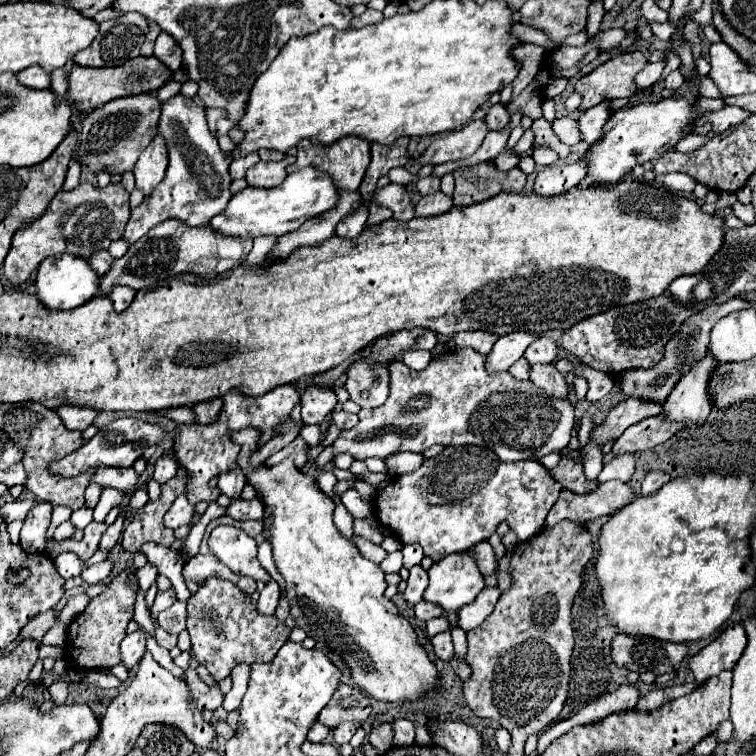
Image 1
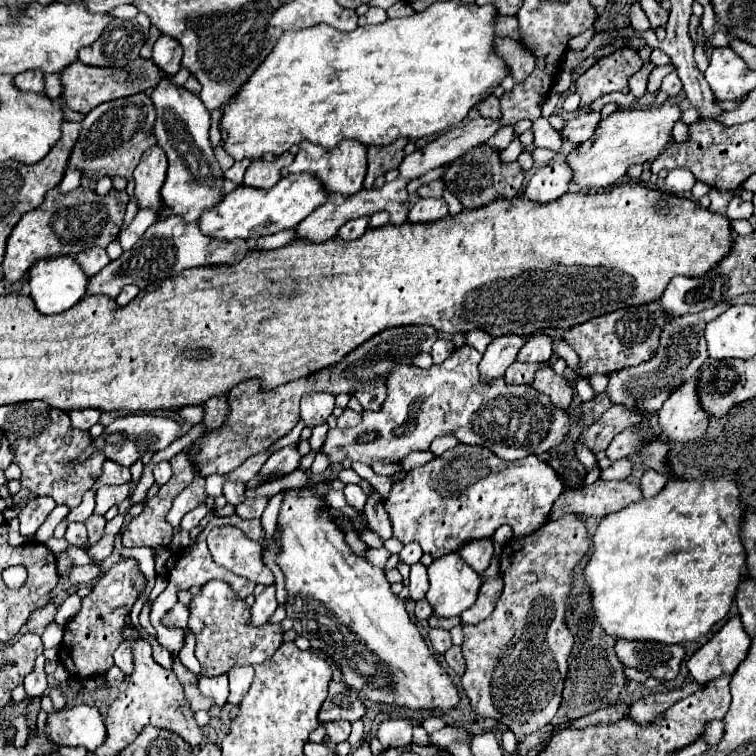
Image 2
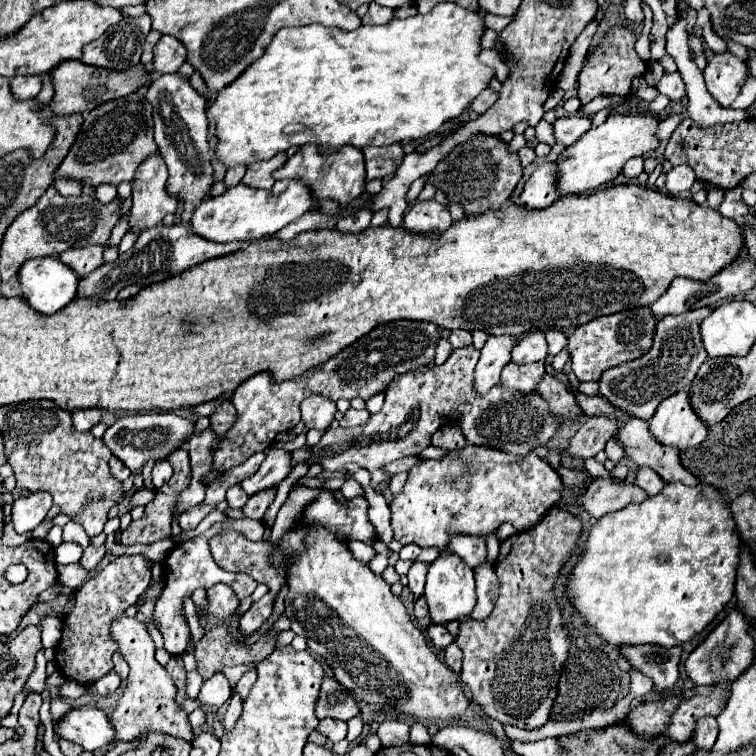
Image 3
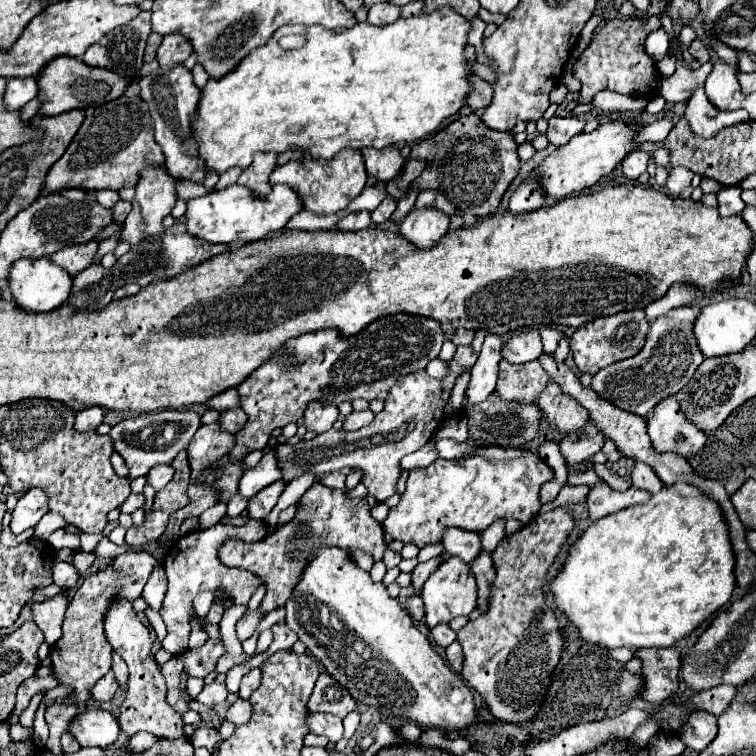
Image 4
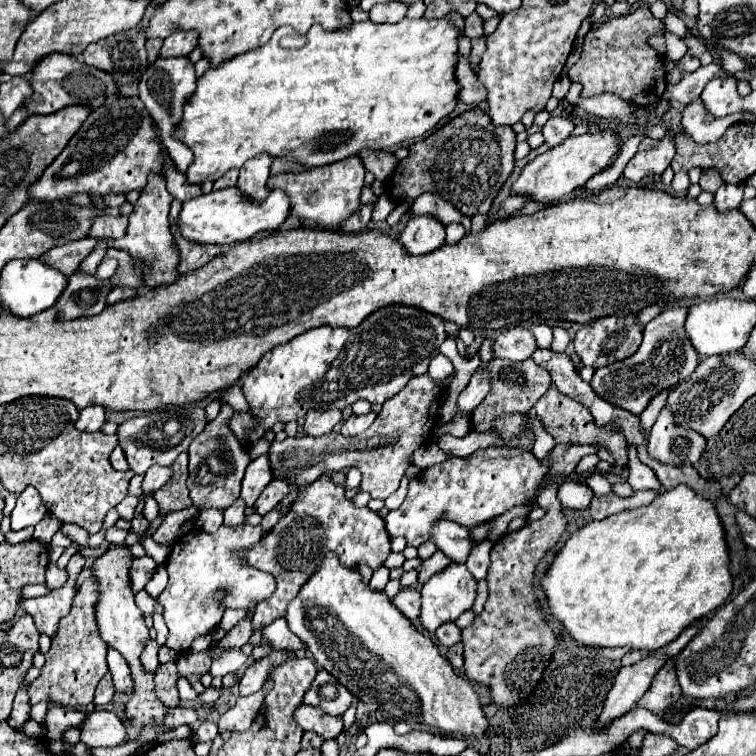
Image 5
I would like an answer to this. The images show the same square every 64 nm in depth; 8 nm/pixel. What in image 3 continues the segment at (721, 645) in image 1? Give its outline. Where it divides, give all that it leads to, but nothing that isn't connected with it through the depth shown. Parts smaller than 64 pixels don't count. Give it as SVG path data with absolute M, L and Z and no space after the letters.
M740 610L730 614L708 634L708 638L688 656L686 674L694 684L716 684L720 680L736 680L754 660L754 640L748 634L748 622Z

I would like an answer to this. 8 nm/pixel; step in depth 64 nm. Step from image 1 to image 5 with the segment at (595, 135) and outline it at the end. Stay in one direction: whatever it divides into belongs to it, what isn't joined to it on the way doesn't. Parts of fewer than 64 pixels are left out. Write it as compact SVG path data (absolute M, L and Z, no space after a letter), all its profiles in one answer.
M550 118L548 122L546 122L546 126L542 128L542 134L544 134L544 138L546 138L546 144L550 144L550 146L558 146L558 144L562 144L566 138L570 138L570 134L572 134L572 130L576 128L576 124L572 122L572 120L568 120L568 118Z

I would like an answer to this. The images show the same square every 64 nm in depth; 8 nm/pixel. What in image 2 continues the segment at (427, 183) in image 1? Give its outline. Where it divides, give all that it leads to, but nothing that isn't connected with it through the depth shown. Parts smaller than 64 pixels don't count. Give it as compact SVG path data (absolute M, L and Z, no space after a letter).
M434 180L434 182L430 182L430 184L422 184L420 188L418 188L418 194L422 196L422 198L432 198L432 196L442 196L442 188L444 188L444 184L440 184L442 180Z

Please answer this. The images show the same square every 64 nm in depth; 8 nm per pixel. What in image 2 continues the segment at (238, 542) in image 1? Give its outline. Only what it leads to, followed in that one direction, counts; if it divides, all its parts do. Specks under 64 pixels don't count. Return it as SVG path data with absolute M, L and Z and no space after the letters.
M216 526L208 534L208 548L216 564L226 570L246 576L248 580L260 582L264 586L274 584L272 572L262 562L262 546L256 540L250 540L236 526Z

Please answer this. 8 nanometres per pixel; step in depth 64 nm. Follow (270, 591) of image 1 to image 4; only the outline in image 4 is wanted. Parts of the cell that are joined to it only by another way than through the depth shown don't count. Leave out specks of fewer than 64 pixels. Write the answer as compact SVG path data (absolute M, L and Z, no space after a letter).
M260 608L254 610L254 612L246 612L246 614L238 620L238 626L236 626L238 638L240 638L242 642L244 642L246 638L250 638L250 636L254 634L254 630L256 630L256 626L260 624L262 618L264 618L264 614L260 612Z

